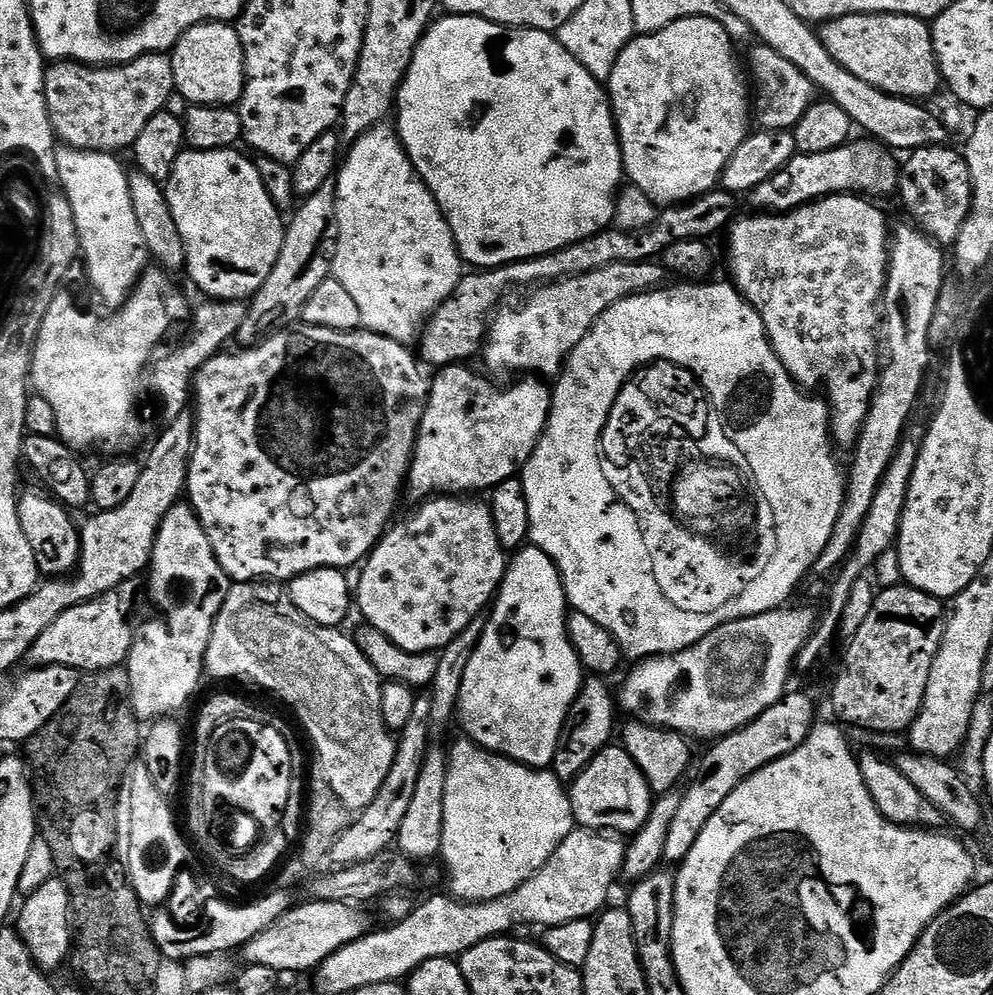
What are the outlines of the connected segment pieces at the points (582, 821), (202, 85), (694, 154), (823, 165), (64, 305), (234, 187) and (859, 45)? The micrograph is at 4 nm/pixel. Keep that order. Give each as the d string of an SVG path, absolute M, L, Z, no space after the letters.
M609 746L593 758L586 767L581 770L579 776L570 784L572 798L572 818L581 828L589 828L591 832L601 834L615 834L620 838L628 838L640 831L640 827L646 822L654 803L652 787L646 782L642 770L630 758L630 754L622 746Z
M213 22L211 24L199 24L190 30L186 30L186 34L180 36L176 47L171 49L170 55L172 57L172 65L174 66L176 92L183 95L189 105L239 105L244 93L244 51L242 50L242 42L238 38L236 29L231 23Z
M692 16L684 17L656 33L633 36L632 41L622 50L622 54L618 54L618 62L614 62L614 70L606 82L606 91L611 99L612 111L616 117L616 131L620 133L620 153L624 159L624 171L634 187L642 190L642 194L646 194L657 206L682 204L686 200L696 200L700 196L705 196L707 192L713 191L719 185L726 162L730 162L734 150L738 150L738 146L742 146L744 139L750 135L750 127L748 128L748 120L750 124L750 88L746 83L741 61L740 64L736 61L736 52L732 48L736 49L734 41L722 25L710 17Z
M871 138L853 139L834 150L826 150L822 154L806 154L793 156L790 162L774 178L766 178L752 192L747 193L749 209L760 214L777 212L793 212L804 204L814 200L823 200L826 196L841 194L863 194L868 198L888 196L897 191L900 186L901 165L896 164L897 157L883 144Z
M149 267L134 291L129 294L128 301L119 310L113 311L109 320L99 320L96 316L80 316L76 320L75 302L64 296L65 294L57 294L54 298L44 324L40 327L36 346L32 349L30 380L38 395L50 402L59 439L69 448L100 448L103 444L116 448L127 436L135 434L136 383L139 382L144 367L145 372L149 367L156 343L167 334L168 327L172 324L171 318L168 317L168 300L176 296L172 280L173 277L159 267Z
M223 148L213 152L185 150L181 152L174 170L166 182L170 214L178 222L178 234L184 243L184 263L186 276L189 276L213 300L247 301L256 295L257 290L270 278L278 254L282 254L282 242L286 220L281 209L274 206L255 163L240 153L240 150Z
M889 12L854 14L823 21L818 35L822 46L830 50L830 58L834 58L838 66L850 70L854 78L862 78L862 82L870 82L870 86L886 94L924 102L927 96L942 88L938 58L934 54L934 38L927 20Z

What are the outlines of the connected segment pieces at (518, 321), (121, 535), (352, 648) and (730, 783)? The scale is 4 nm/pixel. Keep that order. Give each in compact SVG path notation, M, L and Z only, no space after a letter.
M660 262L611 264L590 274L567 276L564 280L545 283L521 308L513 312L497 311L493 315L482 345L484 364L489 373L504 376L507 372L535 374L540 378L559 377L568 356L586 338L598 318L610 306L627 296L659 289L665 283L666 269Z
M188 414L179 416L170 421L167 427L168 429L153 442L148 457L142 460L138 482L135 484L133 492L130 493L130 498L126 498L126 502L122 502L122 506L118 506L114 510L97 511L95 513L97 516L90 517L85 524L82 524L80 528L80 562L71 575L67 578L45 579L40 587L30 593L21 604L15 604L13 608L8 609L7 619L12 619L13 626L24 635L23 643L25 645L35 642L38 634L42 634L42 630L46 630L46 626L50 626L50 622L54 622L54 618L58 618L58 614L70 610L70 606L78 606L107 592L115 592L119 584L127 580L136 580L139 577L139 572L141 575L147 569L152 558L156 535L162 526L162 518L166 518L169 510L185 495L188 483L188 462L192 458L193 417Z
M236 582L229 587L226 602L222 602L222 610L218 610L216 615L216 621L210 634L210 644L204 659L204 671L209 677L212 675L216 680L232 680L235 676L245 676L246 679L253 680L254 683L261 684L264 688L269 688L282 703L289 704L293 714L300 719L301 726L308 731L308 736L312 739L317 754L320 755L321 769L319 768L319 771L324 780L330 782L334 794L338 794L340 801L350 810L363 810L370 806L370 802L374 800L378 790L382 789L382 784L385 782L387 774L390 773L391 764L395 760L397 737L384 725L384 719L380 713L380 685L382 683L380 676L374 670L374 666L370 666L370 662L362 654L362 650L358 650L355 639L349 633L347 636L340 628L327 628L306 618L306 614L302 614L294 606L287 591L279 583Z
M791 691L744 728L715 741L701 760L699 757L698 767L695 769L696 777L695 772L691 777L692 785L683 789L682 802L670 822L670 830L666 830L664 860L672 863L672 866L679 865L686 858L686 854L690 854L694 842L698 842L698 834L702 834L706 822L714 818L718 806L722 806L722 802L726 802L726 798L730 798L730 794L738 790L742 781L765 768L770 762L792 753L805 741L814 726L815 712L814 700L808 693Z

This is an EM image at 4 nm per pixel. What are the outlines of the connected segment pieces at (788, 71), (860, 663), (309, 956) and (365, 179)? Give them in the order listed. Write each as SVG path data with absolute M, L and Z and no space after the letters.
M757 43L755 47L756 49L748 56L748 64L746 60L746 68L754 85L755 123L757 120L760 123L757 125L769 132L774 130L786 132L795 129L802 114L806 114L806 110L814 102L814 89L810 78L806 78L806 74L802 74L802 70L798 70L794 62L786 62L786 58L778 54L778 50L770 50L770 46L761 43Z
M903 582L894 588L877 591L873 609L862 623L862 628L847 641L844 665L832 684L835 719L845 725L865 728L868 732L907 733L918 718L926 694L926 682L930 682L930 666L934 666L934 658L942 646L945 615L945 601Z
M308 900L303 903L297 908L296 905L289 907L288 912L282 914L282 918L278 918L278 922L274 922L274 926L266 926L266 930L262 930L262 934L258 934L249 944L244 945L242 955L244 955L243 963L245 965L270 966L270 970L281 974L308 971L311 973L319 968L322 961L330 958L330 954L342 950L342 946L362 938L370 930L370 924L368 924L367 918L360 913L363 911L359 907L338 902L322 902L321 900Z
M386 127L371 128L351 141L352 149L347 149L334 177L336 250L332 270L354 298L361 325L408 346L421 335L432 313L456 293L462 261L434 194L416 173L399 135Z

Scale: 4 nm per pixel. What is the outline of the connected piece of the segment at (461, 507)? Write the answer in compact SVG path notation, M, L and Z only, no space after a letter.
M456 494L434 496L423 501L413 516L389 527L363 561L360 581L354 584L354 604L368 619L365 620L367 627L386 634L390 642L407 652L436 654L454 642L493 603L504 580L509 557L498 542L498 534L494 534L491 507L480 500L483 499L461 498Z

